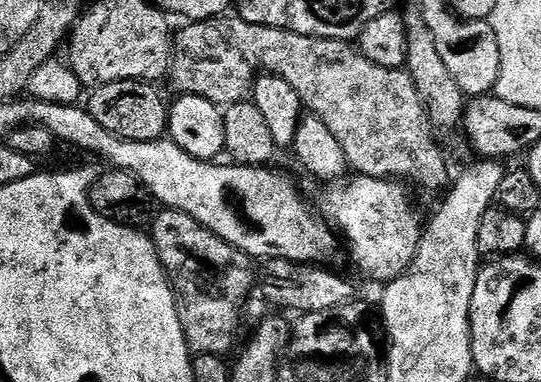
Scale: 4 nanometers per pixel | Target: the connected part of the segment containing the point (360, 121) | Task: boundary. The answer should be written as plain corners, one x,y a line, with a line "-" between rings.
214,18
186,23
185,29
175,36
175,59
171,65
171,81
178,93
186,96
202,96
212,104
228,106
244,101
252,93
259,73
281,76
301,96
301,103
312,115
326,124
328,130
343,148
348,167
354,173
390,178
408,182
414,189
444,193
450,187
451,175
445,165
445,156
437,145
435,131
429,120
415,82
404,67
388,69
368,60
352,43
344,40
324,40
289,32
286,28
272,28
252,24
240,18
225,20

